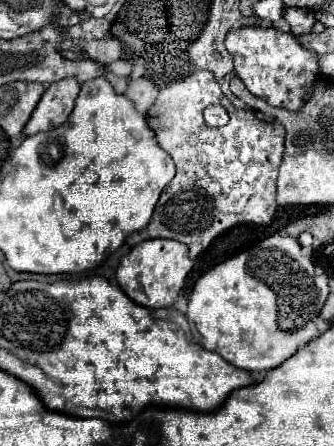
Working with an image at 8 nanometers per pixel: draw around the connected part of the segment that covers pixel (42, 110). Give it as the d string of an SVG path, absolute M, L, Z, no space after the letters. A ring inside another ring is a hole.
M63 78L55 84L49 84L49 88L43 92L43 98L39 100L35 112L31 114L29 122L23 128L25 136L33 136L39 132L55 130L63 126L73 112L75 98L81 90L81 84L77 78Z

